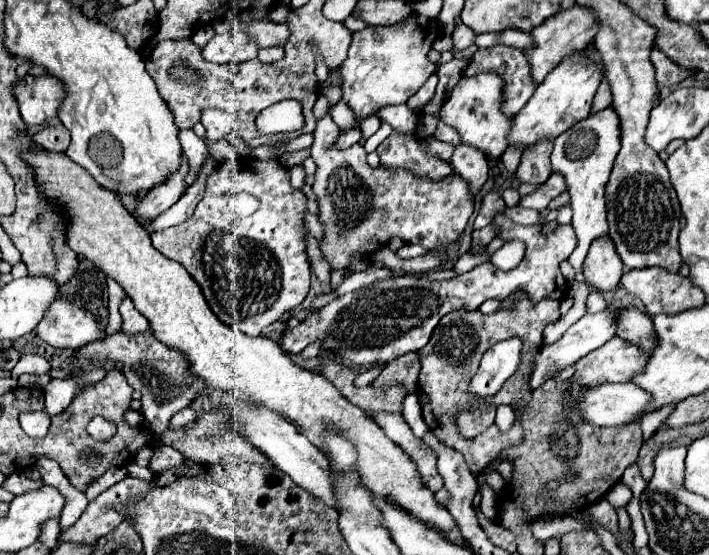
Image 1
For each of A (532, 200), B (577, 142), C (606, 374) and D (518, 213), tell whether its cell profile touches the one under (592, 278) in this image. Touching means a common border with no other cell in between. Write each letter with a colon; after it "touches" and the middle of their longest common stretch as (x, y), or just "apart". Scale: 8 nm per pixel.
A: apart
B: touches (586, 254)
C: apart
D: apart

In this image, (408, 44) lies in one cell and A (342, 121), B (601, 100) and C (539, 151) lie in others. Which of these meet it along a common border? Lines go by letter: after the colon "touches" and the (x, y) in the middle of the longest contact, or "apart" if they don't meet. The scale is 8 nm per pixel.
A: touches (350, 109)
B: apart
C: apart

